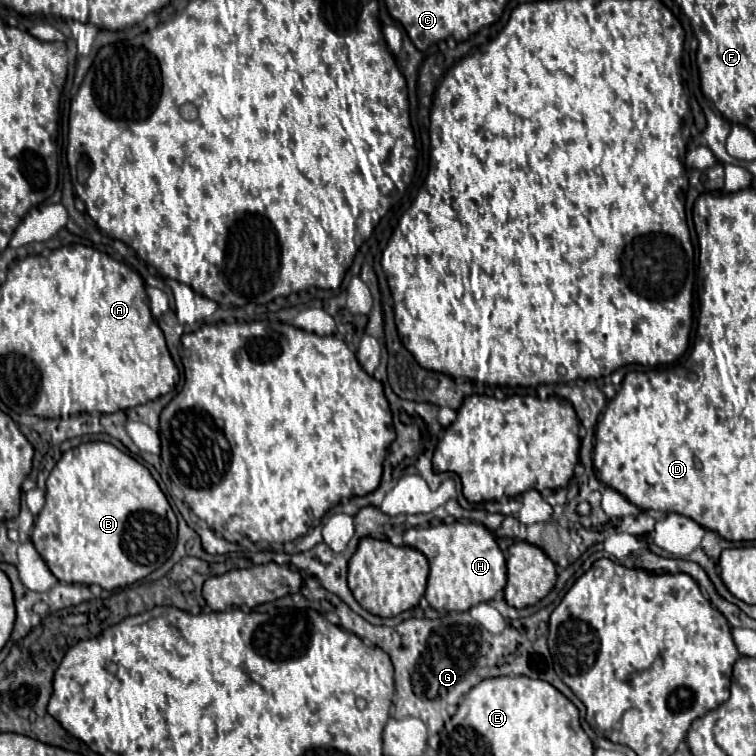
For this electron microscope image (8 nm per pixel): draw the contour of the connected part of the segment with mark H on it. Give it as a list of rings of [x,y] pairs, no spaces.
[[[451,523],[427,529],[409,529],[403,535],[403,545],[421,551],[431,567],[425,599],[437,611],[469,611],[477,603],[491,601],[505,587],[507,569],[505,555],[491,531],[481,523]]]

